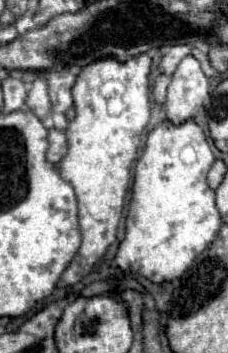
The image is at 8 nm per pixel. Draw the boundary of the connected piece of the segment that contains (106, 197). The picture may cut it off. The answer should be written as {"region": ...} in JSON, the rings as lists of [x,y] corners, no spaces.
{"region":[[[147,54],[135,56],[127,62],[105,58],[83,68],[73,86],[77,116],[65,130],[69,150],[57,168],[63,180],[73,186],[77,196],[81,246],[61,274],[57,282],[59,288],[69,288],[81,282],[101,260],[109,244],[115,242],[117,222],[129,188],[131,162],[137,156],[141,132],[149,122],[149,72],[151,58]]]}

